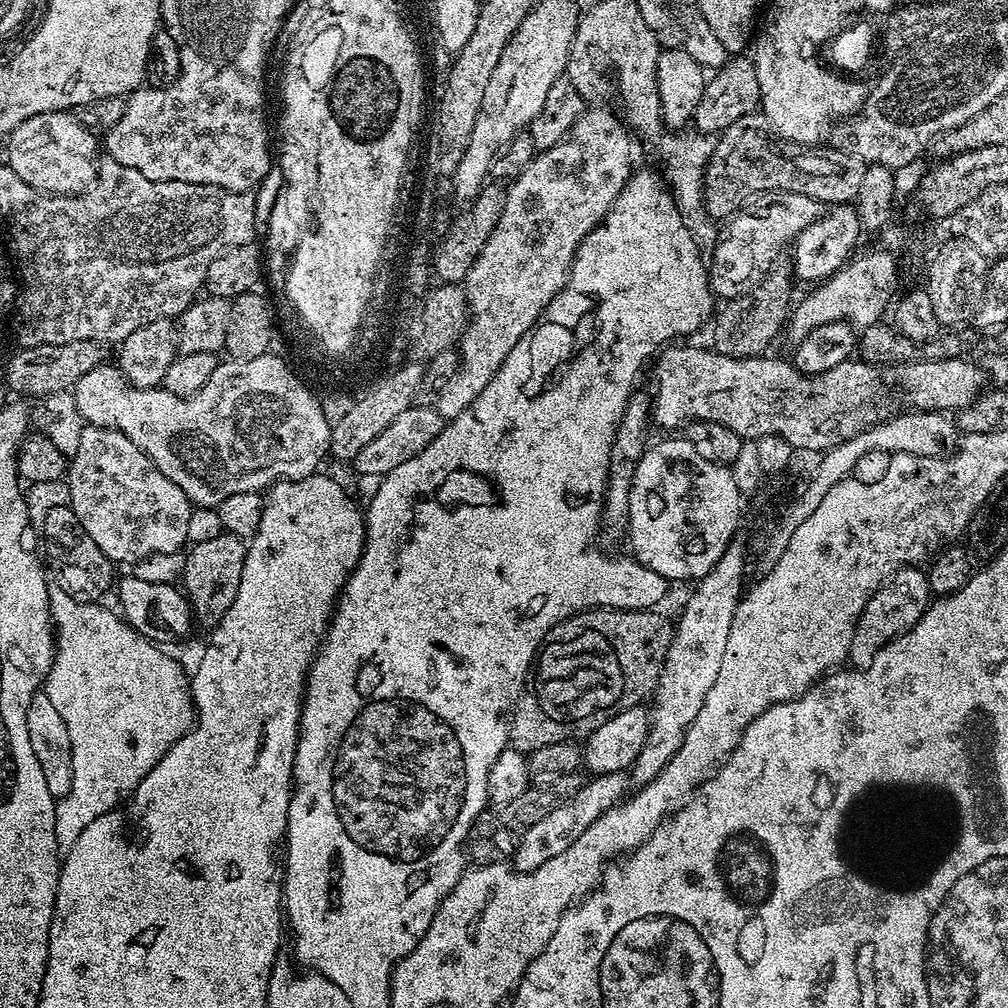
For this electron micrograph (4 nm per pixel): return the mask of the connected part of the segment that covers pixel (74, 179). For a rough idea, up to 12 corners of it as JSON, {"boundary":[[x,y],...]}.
{"boundary":[[69,111],[7,135],[6,162],[49,195],[96,180],[100,142]]}

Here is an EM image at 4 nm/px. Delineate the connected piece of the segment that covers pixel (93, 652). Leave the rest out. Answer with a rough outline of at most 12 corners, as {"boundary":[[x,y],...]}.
{"boundary":[[49,583],[66,853],[192,729],[189,673]]}

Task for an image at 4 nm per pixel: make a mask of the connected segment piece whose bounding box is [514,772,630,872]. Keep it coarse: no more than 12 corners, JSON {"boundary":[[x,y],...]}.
{"boundary":[[623,772],[587,779],[522,835],[516,871],[570,850],[625,799]]}

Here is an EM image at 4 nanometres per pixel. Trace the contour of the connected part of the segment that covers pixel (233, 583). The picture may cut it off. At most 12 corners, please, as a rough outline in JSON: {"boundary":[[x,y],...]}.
{"boundary":[[226,531],[193,543],[182,588],[215,628],[242,582],[247,543]]}

